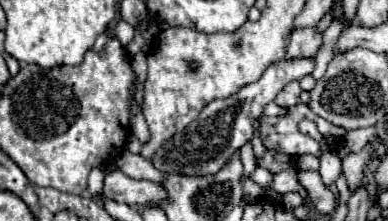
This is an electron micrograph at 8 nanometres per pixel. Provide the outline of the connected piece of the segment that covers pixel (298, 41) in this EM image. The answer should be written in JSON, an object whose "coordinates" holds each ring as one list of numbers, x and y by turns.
{"coordinates":[[301,28,293,30,289,38,289,48,285,58,299,58,299,56,313,56,321,48,323,34,317,28]]}

